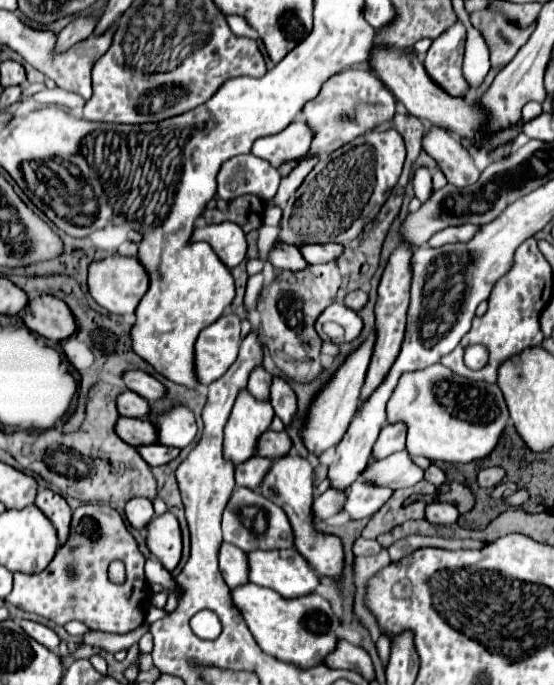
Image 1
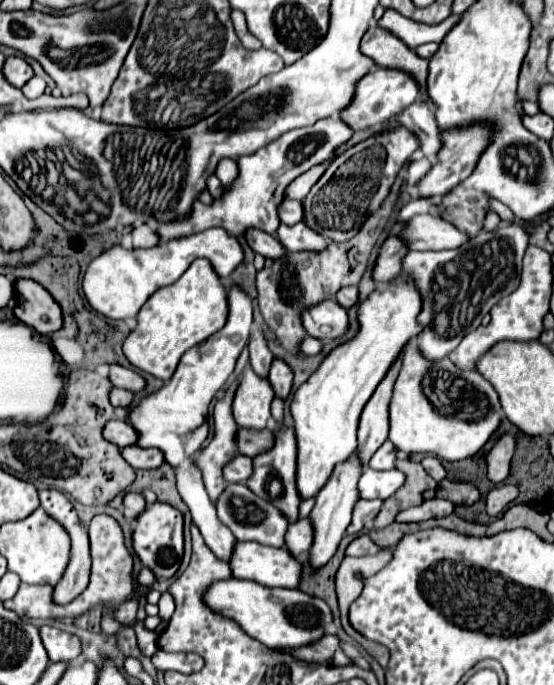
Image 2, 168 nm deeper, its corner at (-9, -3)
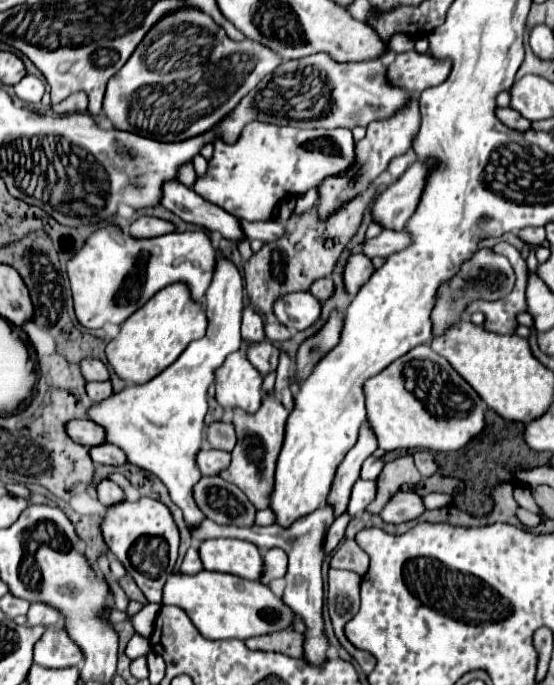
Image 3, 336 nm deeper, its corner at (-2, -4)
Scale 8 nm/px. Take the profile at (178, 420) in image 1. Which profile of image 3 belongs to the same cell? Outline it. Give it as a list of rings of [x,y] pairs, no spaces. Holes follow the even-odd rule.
[[[217,256],[211,286],[203,296],[207,316],[207,334],[195,340],[187,350],[159,376],[139,386],[125,386],[103,402],[91,404],[87,416],[105,430],[105,442],[119,446],[129,464],[153,472],[167,486],[171,500],[183,510],[185,522],[201,522],[203,514],[191,498],[191,486],[201,474],[195,466],[195,454],[203,442],[203,418],[207,414],[207,388],[213,382],[215,368],[223,364],[227,354],[241,346],[241,310],[243,310],[243,278],[237,266]]]

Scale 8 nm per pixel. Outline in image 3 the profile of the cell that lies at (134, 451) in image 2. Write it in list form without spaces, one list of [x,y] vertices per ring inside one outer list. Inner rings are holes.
[[[99,444],[89,448],[89,456],[95,464],[111,464],[111,466],[121,466],[127,462],[123,450],[119,450],[117,446],[111,444]]]

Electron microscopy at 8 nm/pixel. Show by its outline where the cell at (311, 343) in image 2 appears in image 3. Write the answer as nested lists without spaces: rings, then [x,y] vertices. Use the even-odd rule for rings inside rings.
[[[265,322],[263,328],[265,328],[265,338],[271,340],[271,342],[291,338],[291,332],[283,324],[279,324],[279,322]]]

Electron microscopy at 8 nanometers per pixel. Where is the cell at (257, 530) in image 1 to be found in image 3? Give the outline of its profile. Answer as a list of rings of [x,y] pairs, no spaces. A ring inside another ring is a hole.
[[[201,476],[193,486],[193,500],[199,510],[219,524],[251,526],[255,520],[255,506],[231,482],[219,476]]]

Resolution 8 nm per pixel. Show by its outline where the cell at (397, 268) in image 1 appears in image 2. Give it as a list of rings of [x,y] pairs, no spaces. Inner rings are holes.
[[[402,351],[400,357],[392,363],[392,367],[388,369],[386,377],[380,381],[380,385],[376,387],[374,395],[370,397],[370,401],[366,403],[366,407],[364,407],[364,411],[362,411],[362,415],[360,415],[360,427],[358,427],[358,457],[362,457],[362,463],[364,463],[364,465],[370,461],[370,457],[374,455],[374,451],[388,439],[388,407],[390,407],[390,399],[392,399],[392,391],[394,391],[394,381],[396,381],[396,377],[398,377],[400,367],[402,367],[402,355],[404,355],[404,351]]]

